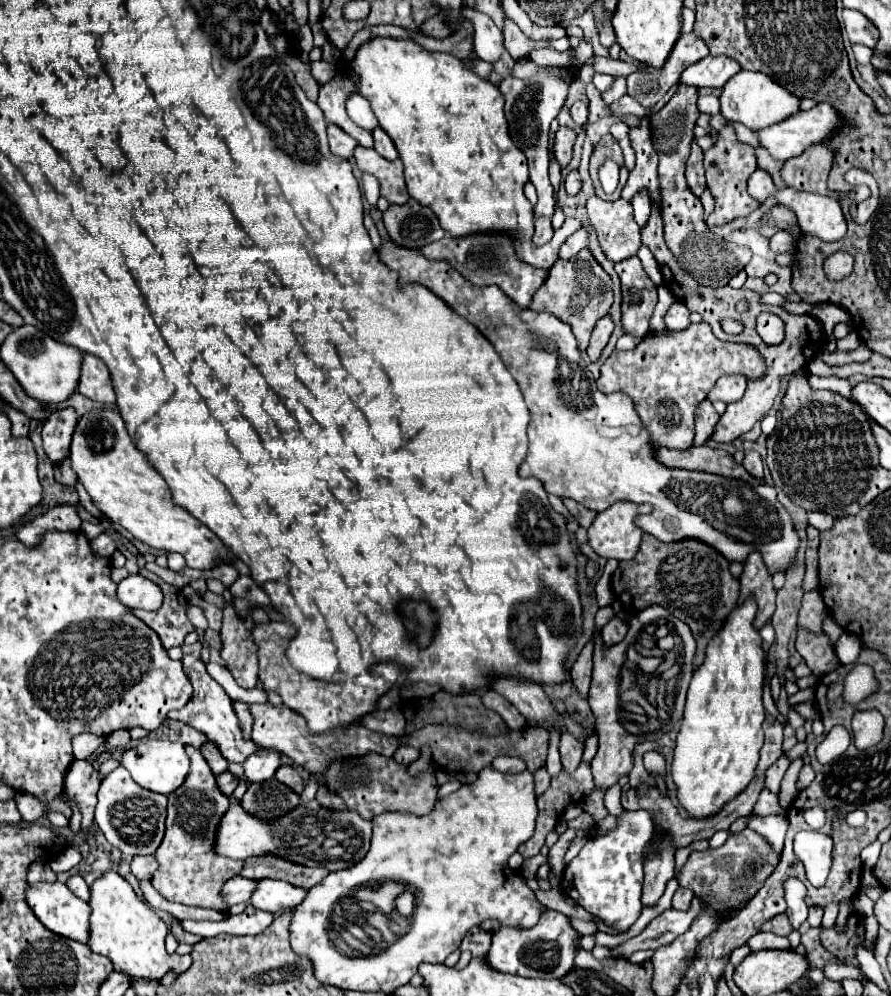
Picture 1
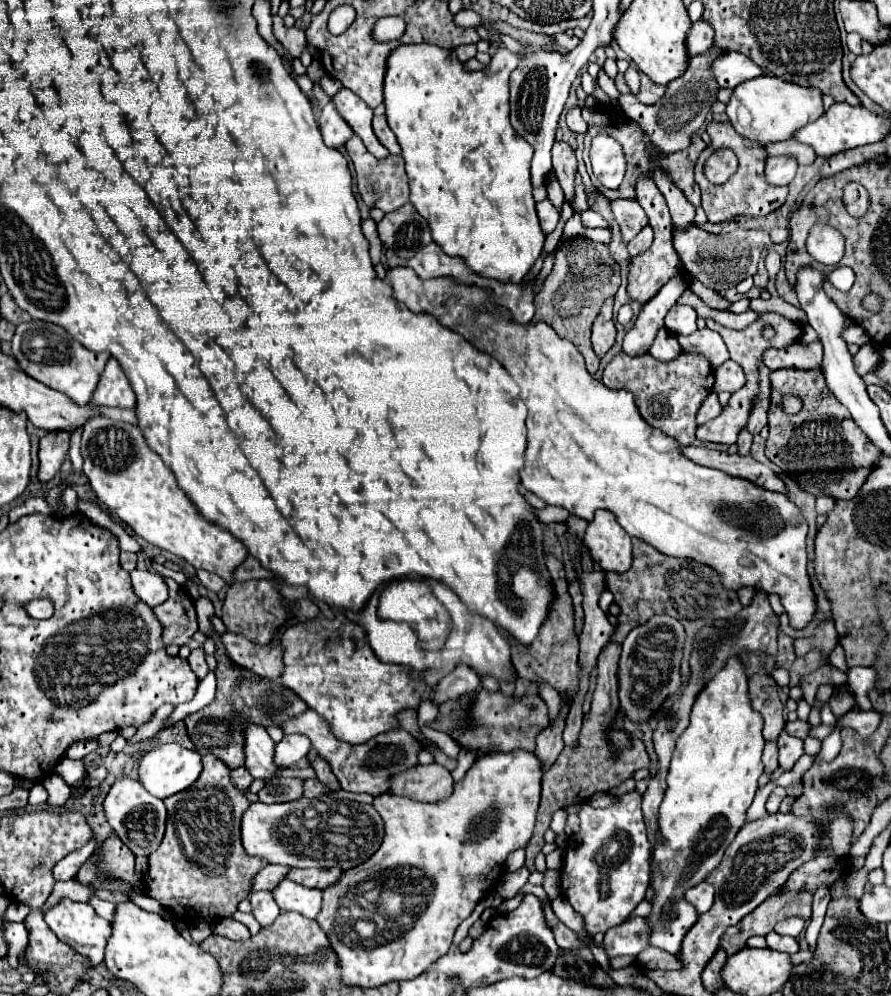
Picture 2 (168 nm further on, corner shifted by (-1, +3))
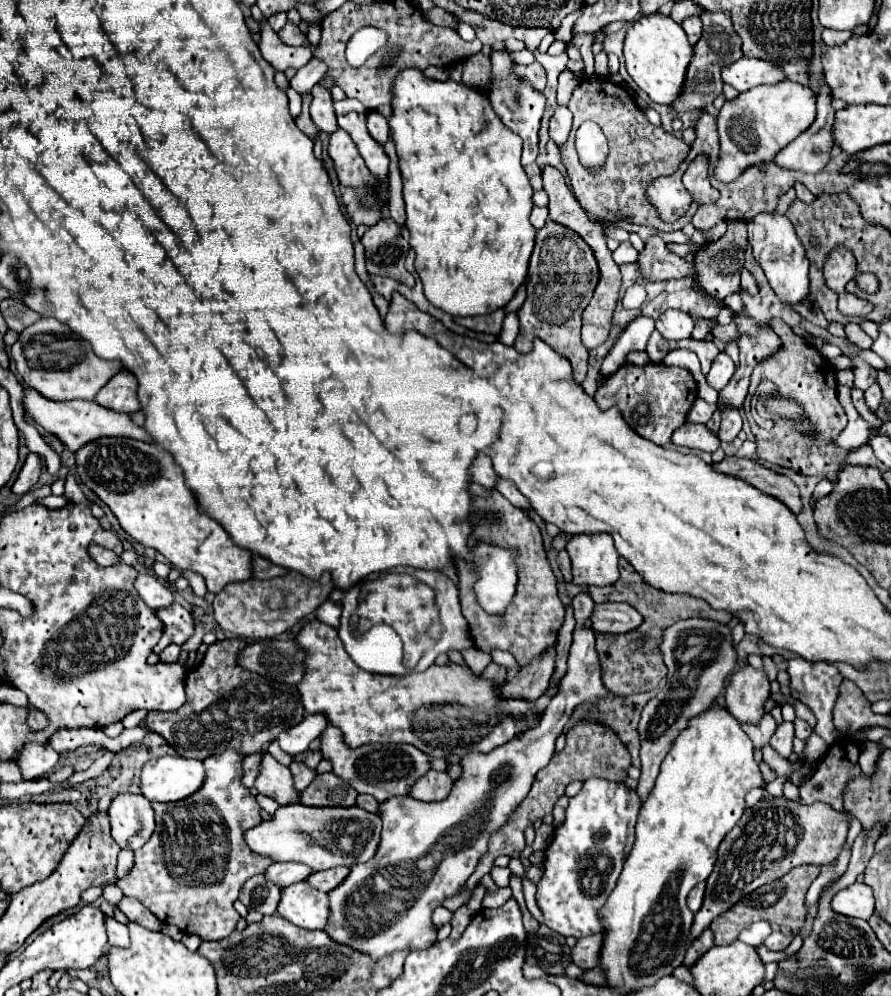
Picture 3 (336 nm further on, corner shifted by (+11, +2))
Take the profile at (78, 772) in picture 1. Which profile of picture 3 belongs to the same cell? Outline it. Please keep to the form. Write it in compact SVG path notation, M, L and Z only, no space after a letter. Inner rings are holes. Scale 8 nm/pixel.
M50 743L46 745L24 745L24 751L18 755L18 767L22 771L24 779L40 779L46 773L54 771L54 767L58 765L60 755L50 747Z

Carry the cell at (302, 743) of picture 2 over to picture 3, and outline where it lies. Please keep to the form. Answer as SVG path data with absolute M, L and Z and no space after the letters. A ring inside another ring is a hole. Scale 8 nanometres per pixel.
M320 713L306 715L298 725L294 725L286 733L278 735L278 743L280 743L282 751L286 751L288 755L296 755L296 753L306 751L308 745L318 737L318 733L322 733L326 723L328 721Z

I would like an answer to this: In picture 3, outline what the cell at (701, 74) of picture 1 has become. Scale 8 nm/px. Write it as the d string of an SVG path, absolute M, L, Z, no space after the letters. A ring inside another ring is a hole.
M742 57L740 61L734 61L722 69L722 81L738 91L746 91L756 85L774 85L782 79L782 71L764 59Z

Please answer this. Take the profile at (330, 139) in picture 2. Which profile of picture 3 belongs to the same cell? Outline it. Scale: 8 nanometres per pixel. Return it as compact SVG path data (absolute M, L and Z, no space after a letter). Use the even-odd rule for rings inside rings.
M316 85L312 89L312 105L310 105L310 115L312 115L312 121L314 125L318 127L318 131L324 131L328 135L332 135L338 125L336 125L336 115L334 115L334 109L332 109L332 97L330 97L330 91Z

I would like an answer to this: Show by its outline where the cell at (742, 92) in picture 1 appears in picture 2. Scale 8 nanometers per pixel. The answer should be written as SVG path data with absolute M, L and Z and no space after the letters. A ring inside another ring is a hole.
M760 76L742 82L734 90L730 102L726 104L726 114L734 130L762 146L792 138L794 132L798 132L798 128L804 128L806 124L818 120L822 112L824 112L822 94L816 88L798 86L794 82L786 82L774 76Z

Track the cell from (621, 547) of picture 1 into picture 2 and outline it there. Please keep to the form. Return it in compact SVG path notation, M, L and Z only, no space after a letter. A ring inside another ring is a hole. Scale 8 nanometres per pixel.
M598 510L594 520L588 524L584 534L584 544L594 562L604 572L626 572L632 564L632 544L630 536L616 522L614 514Z

